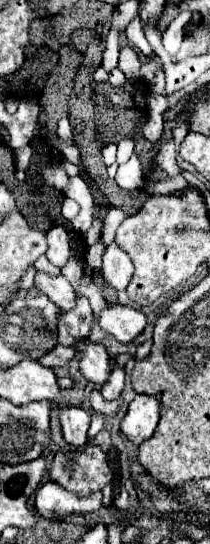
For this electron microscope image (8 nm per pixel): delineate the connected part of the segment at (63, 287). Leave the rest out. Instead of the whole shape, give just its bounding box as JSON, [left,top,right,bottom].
[34,273,76,311]

